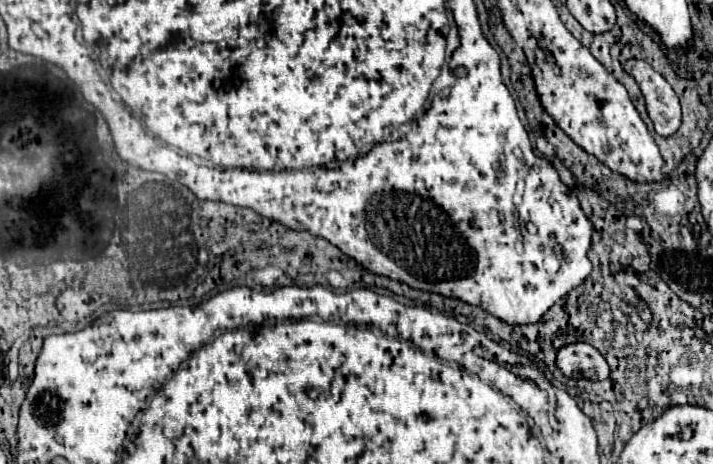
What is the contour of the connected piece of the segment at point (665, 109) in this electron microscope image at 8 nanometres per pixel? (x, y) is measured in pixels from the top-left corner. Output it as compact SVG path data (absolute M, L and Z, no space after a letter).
M630 59L623 67L641 87L655 131L673 135L681 125L681 107L671 85L644 60Z

